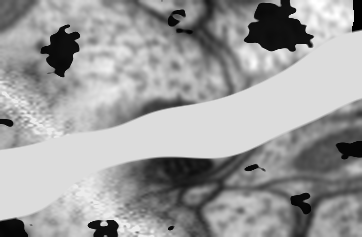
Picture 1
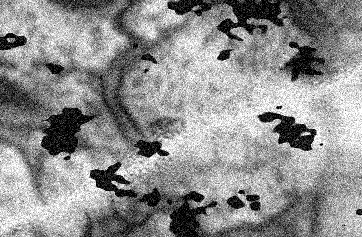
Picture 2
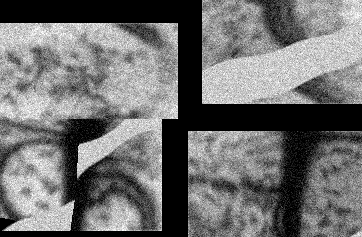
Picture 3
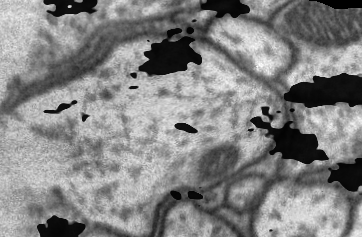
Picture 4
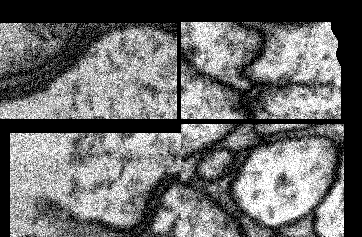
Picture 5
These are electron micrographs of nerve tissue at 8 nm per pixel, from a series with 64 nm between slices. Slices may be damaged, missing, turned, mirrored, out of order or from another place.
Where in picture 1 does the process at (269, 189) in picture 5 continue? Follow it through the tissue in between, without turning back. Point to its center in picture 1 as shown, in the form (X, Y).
(248, 216)

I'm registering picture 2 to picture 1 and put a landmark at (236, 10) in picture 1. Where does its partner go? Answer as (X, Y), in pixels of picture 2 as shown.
(104, 24)

